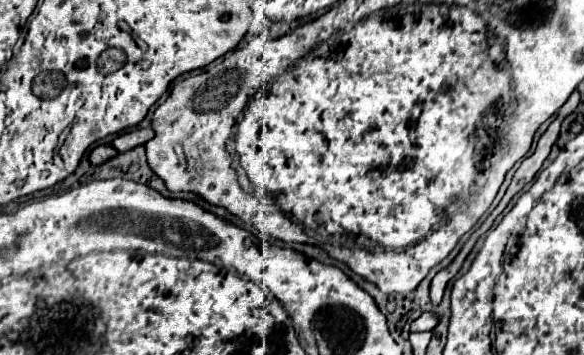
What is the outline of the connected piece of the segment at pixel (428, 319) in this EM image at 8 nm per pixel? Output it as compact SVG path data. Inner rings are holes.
M423 313L411 323L411 331L431 331L437 325L437 317L433 313Z

